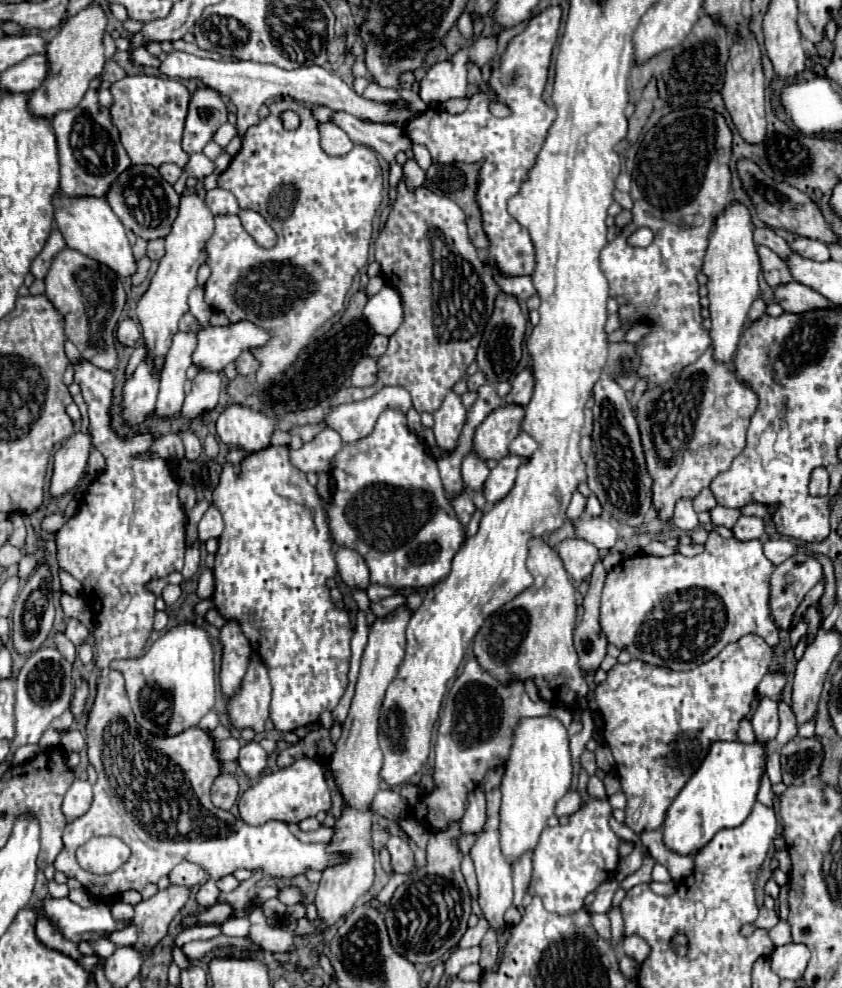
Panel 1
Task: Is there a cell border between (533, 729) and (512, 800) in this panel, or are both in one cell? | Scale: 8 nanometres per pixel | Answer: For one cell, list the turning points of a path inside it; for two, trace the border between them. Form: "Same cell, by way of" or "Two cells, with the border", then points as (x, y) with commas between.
Same cell, by way of (538, 766)

